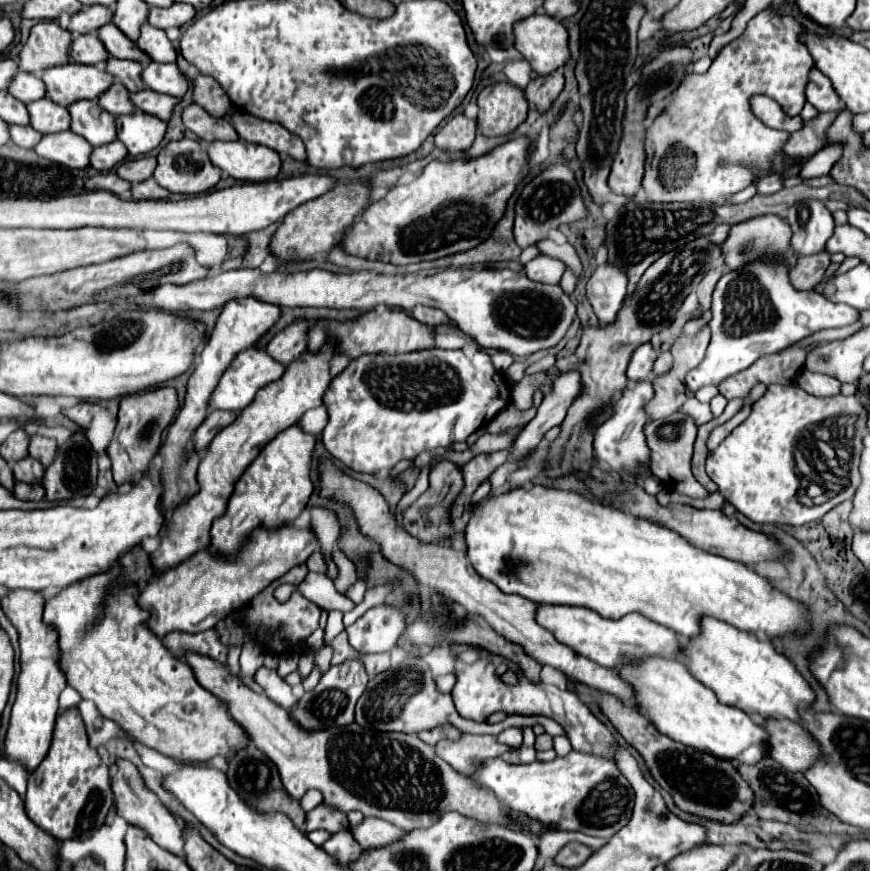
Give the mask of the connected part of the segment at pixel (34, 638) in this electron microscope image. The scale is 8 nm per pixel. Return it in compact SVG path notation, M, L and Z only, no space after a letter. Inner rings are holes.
M8 591L4 595L4 613L16 625L20 635L20 675L18 691L12 707L10 727L4 739L4 759L20 763L26 771L34 771L46 757L52 741L52 729L58 715L58 695L66 687L66 677L56 665L56 633L44 625L44 597L38 591Z

